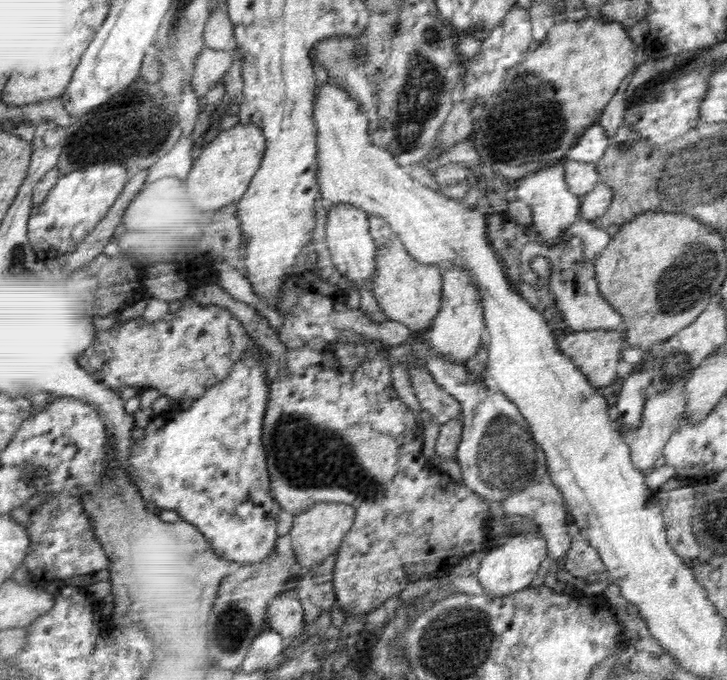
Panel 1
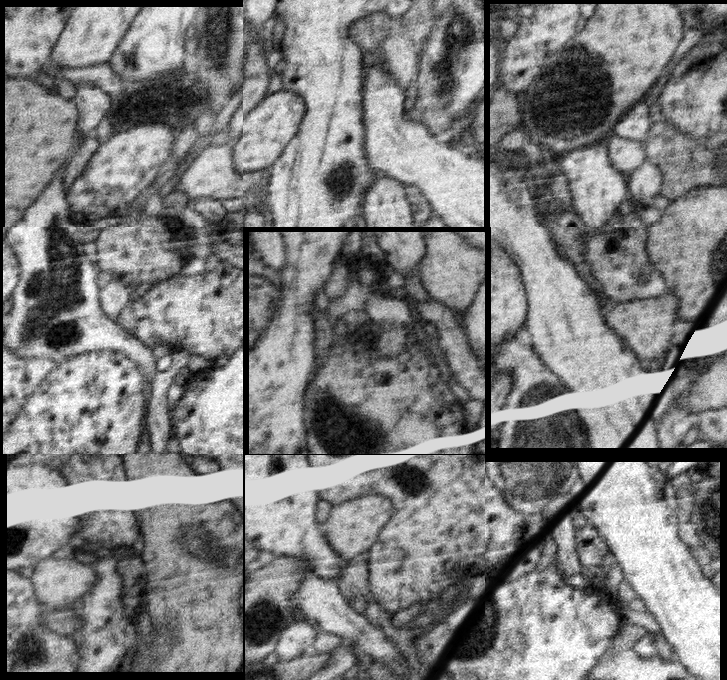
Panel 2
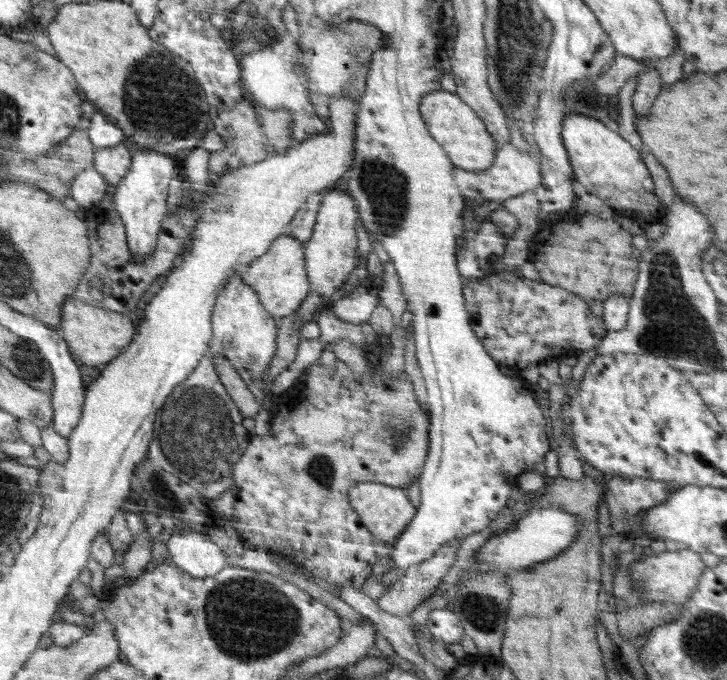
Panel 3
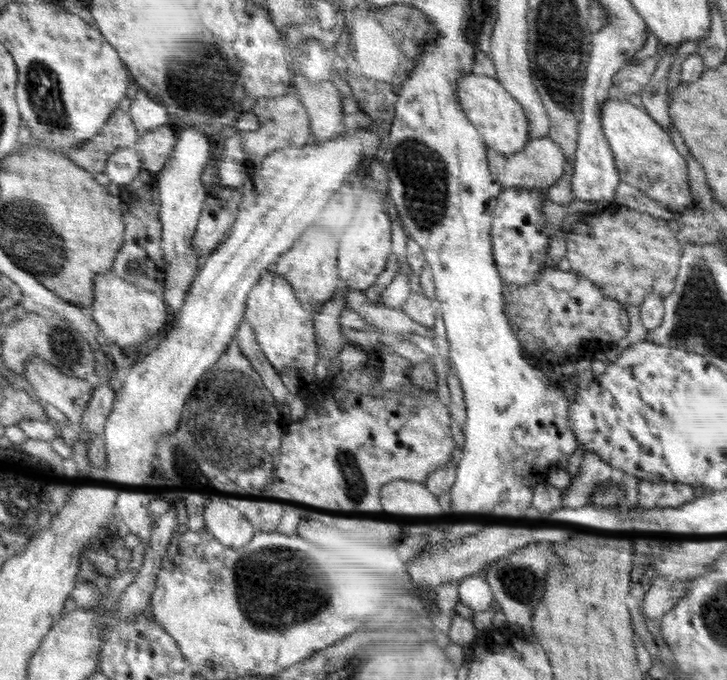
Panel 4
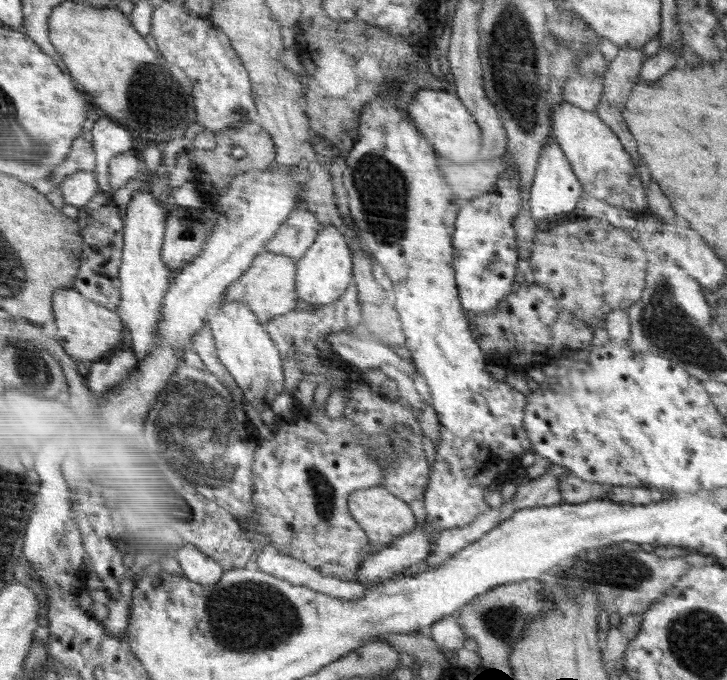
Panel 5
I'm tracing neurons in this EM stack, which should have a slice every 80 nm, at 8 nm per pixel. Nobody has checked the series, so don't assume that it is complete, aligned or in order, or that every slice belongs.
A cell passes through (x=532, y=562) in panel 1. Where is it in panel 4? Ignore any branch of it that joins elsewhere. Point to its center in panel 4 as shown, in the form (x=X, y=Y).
(x=224, y=522)

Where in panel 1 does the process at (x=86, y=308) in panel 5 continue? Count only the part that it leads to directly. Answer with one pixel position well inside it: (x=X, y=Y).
(x=596, y=353)

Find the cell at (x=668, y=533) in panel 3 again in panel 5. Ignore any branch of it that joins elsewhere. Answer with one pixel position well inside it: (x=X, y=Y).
(x=252, y=634)

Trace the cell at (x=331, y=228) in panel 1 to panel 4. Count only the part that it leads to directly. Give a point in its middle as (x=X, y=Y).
(x=364, y=248)

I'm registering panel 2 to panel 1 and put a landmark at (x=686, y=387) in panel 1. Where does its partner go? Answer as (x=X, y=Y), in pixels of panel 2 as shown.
(x=711, y=367)

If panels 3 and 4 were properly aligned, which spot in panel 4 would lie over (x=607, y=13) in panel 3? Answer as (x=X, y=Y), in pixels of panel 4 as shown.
(x=651, y=1)

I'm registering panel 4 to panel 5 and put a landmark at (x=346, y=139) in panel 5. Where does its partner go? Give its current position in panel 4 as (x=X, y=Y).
(x=387, y=123)

